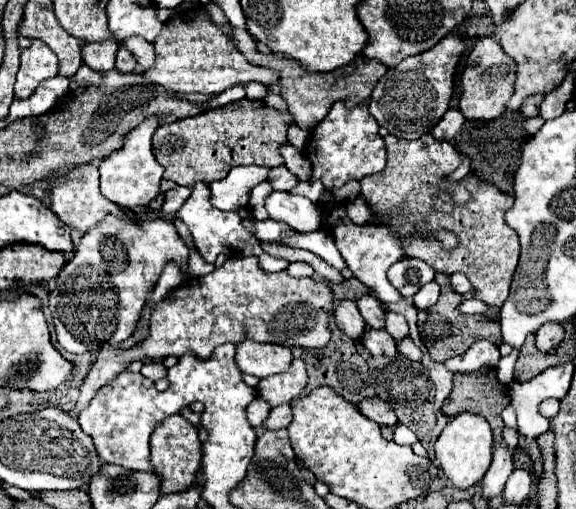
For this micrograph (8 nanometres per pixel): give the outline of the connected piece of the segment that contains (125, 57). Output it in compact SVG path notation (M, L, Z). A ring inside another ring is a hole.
M120 46L118 54L116 54L116 70L120 70L120 72L134 72L134 68L136 68L134 54L126 46Z

